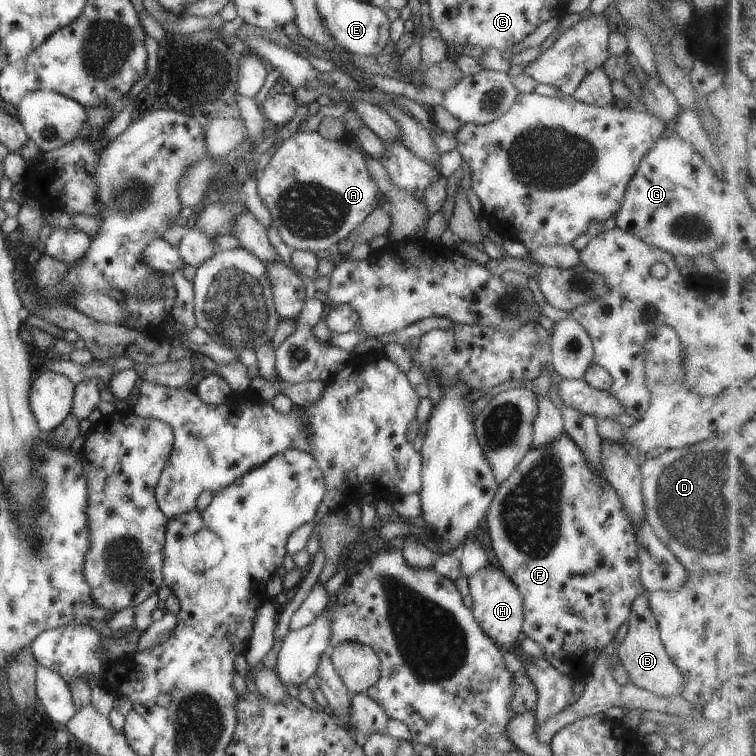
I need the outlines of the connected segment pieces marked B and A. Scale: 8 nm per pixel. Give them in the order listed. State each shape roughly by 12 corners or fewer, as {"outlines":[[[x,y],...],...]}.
{"outlines":[[[650,593],[632,603],[617,649],[634,686],[681,695],[685,678],[665,649]],[[296,131],[258,175],[284,244],[319,254],[378,207],[365,154]]]}

